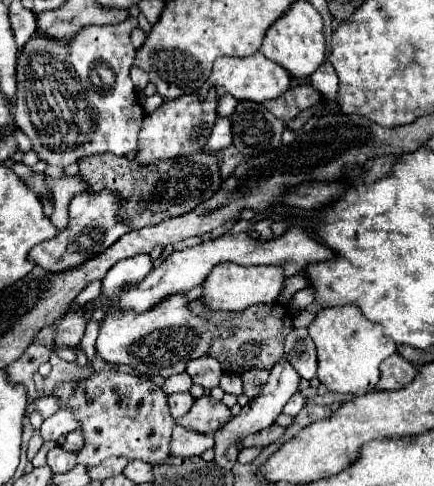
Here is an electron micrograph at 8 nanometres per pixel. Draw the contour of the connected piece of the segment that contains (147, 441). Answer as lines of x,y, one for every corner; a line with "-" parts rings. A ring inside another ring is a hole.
106,363
84,381
58,383
52,395
62,409
72,411
78,419
78,431
84,435
78,465
92,467
110,457
140,459
150,465
160,465
170,455
168,443
174,419
170,417
166,391
152,379
120,373

